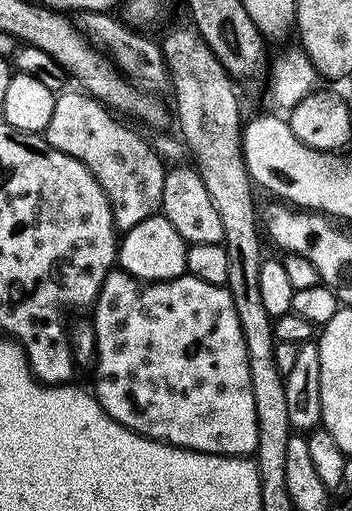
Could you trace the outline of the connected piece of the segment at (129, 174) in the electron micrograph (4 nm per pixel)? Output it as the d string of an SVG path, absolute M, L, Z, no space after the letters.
M66 89L57 95L55 113L51 113L51 121L45 126L44 137L55 149L87 165L111 201L118 232L127 232L139 225L139 221L160 212L166 164L153 150L148 138L145 140L131 128L124 127L105 103L77 91Z

